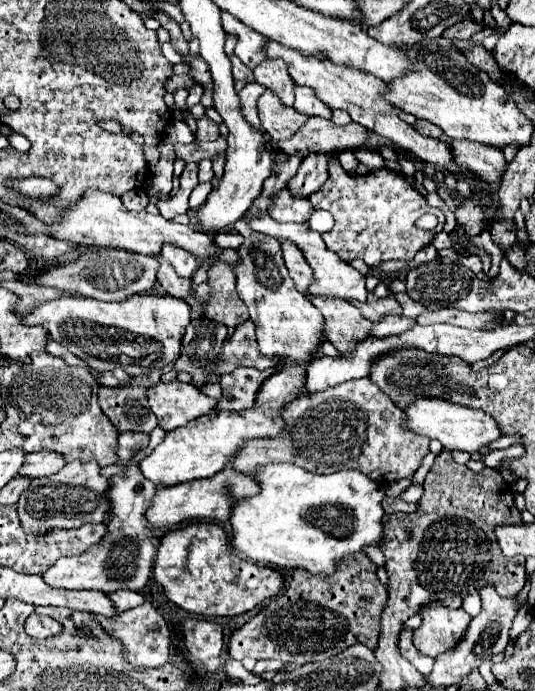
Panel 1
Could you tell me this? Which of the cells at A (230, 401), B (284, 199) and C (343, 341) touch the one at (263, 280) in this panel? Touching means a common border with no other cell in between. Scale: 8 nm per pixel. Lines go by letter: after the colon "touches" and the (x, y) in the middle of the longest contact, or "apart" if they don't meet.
A: touches (254, 398)
B: apart
C: touches (319, 312)

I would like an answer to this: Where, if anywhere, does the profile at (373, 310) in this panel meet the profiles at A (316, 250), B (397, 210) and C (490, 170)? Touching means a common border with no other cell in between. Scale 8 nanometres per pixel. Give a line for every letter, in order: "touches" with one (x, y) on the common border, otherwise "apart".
A: touches (365, 301)
B: apart
C: apart

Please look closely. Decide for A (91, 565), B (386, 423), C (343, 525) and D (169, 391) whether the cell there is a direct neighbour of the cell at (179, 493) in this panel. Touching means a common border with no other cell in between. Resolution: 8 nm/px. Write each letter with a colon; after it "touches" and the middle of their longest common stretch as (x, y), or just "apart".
A: touches (149, 507)
B: touches (239, 470)
C: touches (249, 497)
D: apart

